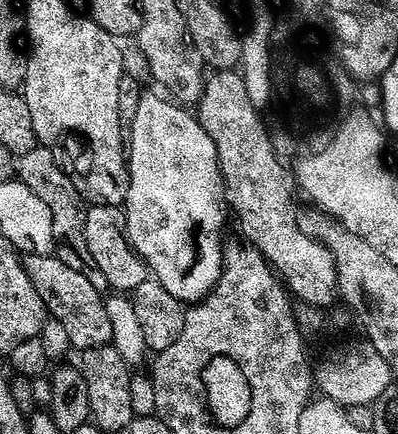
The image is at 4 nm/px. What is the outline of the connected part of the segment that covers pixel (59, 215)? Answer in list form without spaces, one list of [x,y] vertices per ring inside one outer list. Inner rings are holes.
[[[41,144],[34,146],[28,152],[17,155],[16,178],[28,188],[32,188],[32,192],[36,192],[36,196],[40,196],[44,204],[48,204],[48,212],[52,212],[52,232],[62,262],[68,264],[68,268],[76,268],[76,272],[88,276],[88,280],[92,280],[97,290],[105,291],[107,285],[104,275],[101,274],[100,268],[96,268],[92,260],[92,252],[88,252],[88,244],[84,240],[87,203],[82,193],[76,188],[76,184],[72,184],[72,180],[56,160],[56,156],[52,156],[49,148]]]

